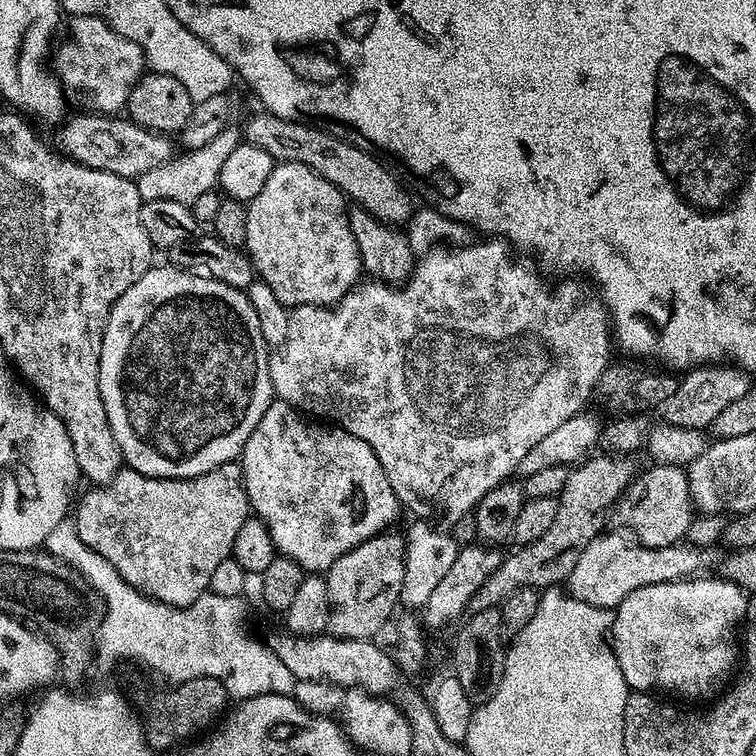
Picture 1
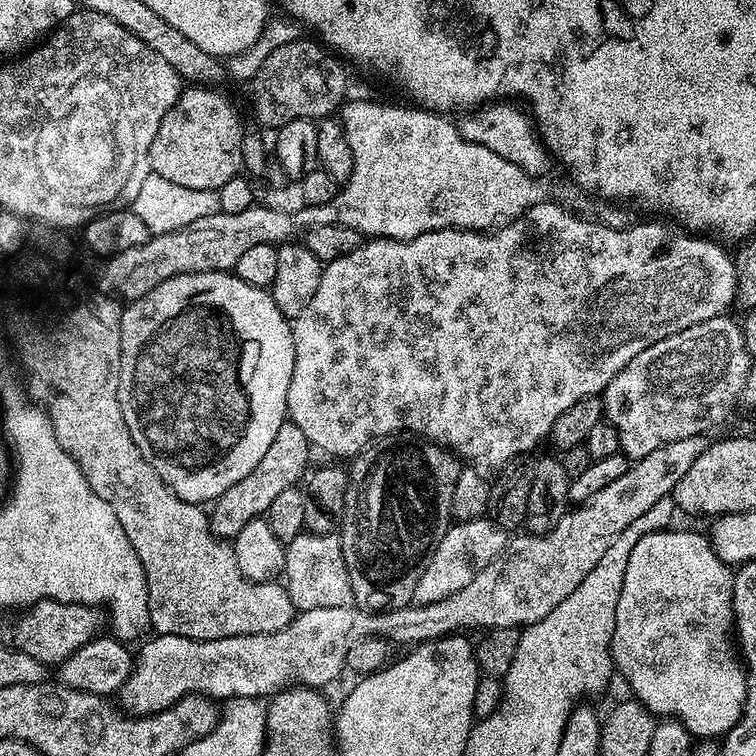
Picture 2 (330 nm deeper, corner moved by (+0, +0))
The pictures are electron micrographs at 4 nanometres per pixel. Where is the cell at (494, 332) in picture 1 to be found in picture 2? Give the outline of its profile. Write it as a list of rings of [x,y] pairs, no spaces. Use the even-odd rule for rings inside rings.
[[[545,202],[527,208],[517,220],[501,224],[495,230],[467,232],[465,228],[443,228],[413,240],[368,238],[353,252],[325,263],[310,306],[291,321],[294,374],[290,374],[287,419],[306,434],[313,449],[321,448],[328,458],[355,458],[381,438],[408,433],[447,448],[461,461],[500,470],[508,461],[531,453],[531,448],[551,433],[554,418],[566,414],[574,402],[588,396],[599,397],[605,386],[635,356],[642,354],[646,346],[654,346],[654,342],[662,342],[662,338],[670,338],[670,334],[678,334],[698,322],[727,313],[728,307],[733,307],[736,266],[733,257],[727,256],[712,241],[686,234],[690,236],[676,236],[665,248],[660,248],[664,244],[664,228],[660,224],[633,223],[626,228],[611,228],[580,216],[583,215],[569,210],[563,203]]]

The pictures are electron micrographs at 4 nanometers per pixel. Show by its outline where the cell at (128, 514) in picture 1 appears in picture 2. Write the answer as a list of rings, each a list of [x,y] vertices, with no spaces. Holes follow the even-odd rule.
[[[290,422],[278,426],[278,435],[274,442],[270,442],[266,454],[258,461],[258,466],[254,466],[254,470],[250,470],[242,482],[234,482],[234,486],[230,486],[230,490],[226,490],[226,494],[222,494],[211,505],[210,523],[213,534],[221,540],[231,541],[238,530],[246,526],[246,522],[261,519],[267,513],[270,502],[274,502],[282,490],[297,487],[305,479],[310,468],[308,452],[310,453],[308,439],[302,430],[298,430],[298,426]]]

